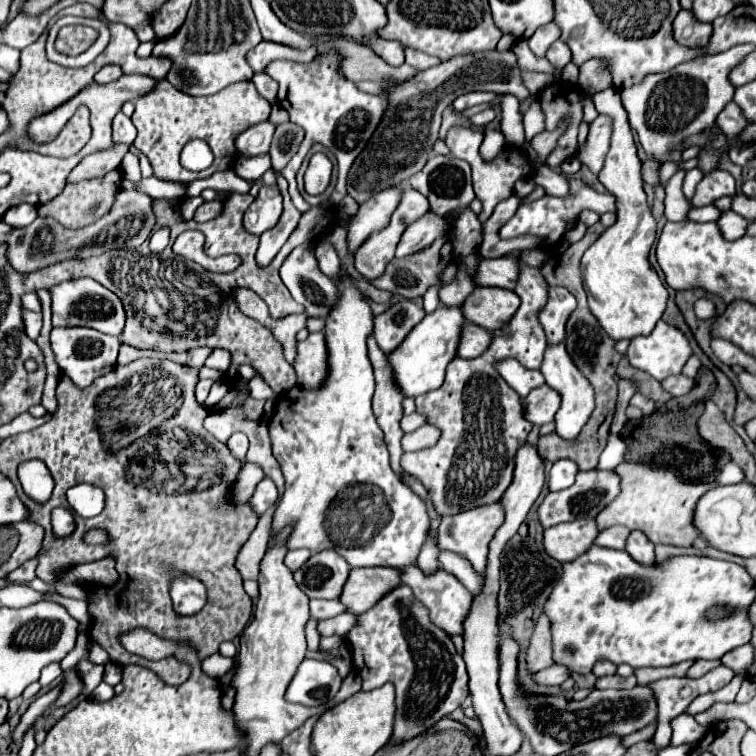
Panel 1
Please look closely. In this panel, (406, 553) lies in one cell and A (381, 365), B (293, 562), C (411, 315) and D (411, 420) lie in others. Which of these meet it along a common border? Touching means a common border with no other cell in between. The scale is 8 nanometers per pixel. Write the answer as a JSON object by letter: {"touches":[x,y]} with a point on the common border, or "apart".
{"A":{"touches":[374,413]},"B":{"touches":[301,547]},"C":{"touches":[372,326]},"D":"apart"}

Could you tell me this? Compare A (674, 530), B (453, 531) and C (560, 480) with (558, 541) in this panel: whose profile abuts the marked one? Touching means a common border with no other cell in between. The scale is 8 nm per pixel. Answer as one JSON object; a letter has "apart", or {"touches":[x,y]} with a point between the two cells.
{"A":{"touches":[597,525]},"B":"apart","C":"apart"}

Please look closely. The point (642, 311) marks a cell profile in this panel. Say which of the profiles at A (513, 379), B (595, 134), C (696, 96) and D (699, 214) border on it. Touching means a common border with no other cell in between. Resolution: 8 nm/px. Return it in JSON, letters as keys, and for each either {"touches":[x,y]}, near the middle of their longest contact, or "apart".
{"A":"apart","B":{"touches":[609,142]},"C":{"touches":[627,115]},"D":"apart"}

